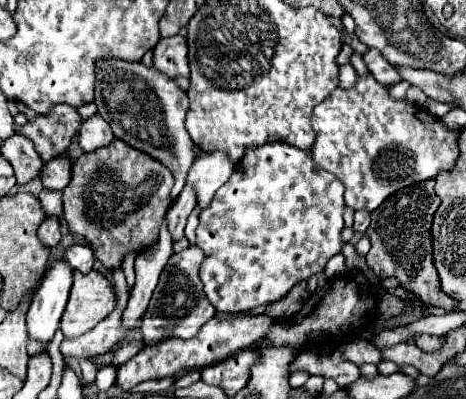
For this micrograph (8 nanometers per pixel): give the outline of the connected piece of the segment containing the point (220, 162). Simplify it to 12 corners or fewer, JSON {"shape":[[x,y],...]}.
{"shape":[[223,152],[195,158],[187,182],[201,210],[235,172]]}

